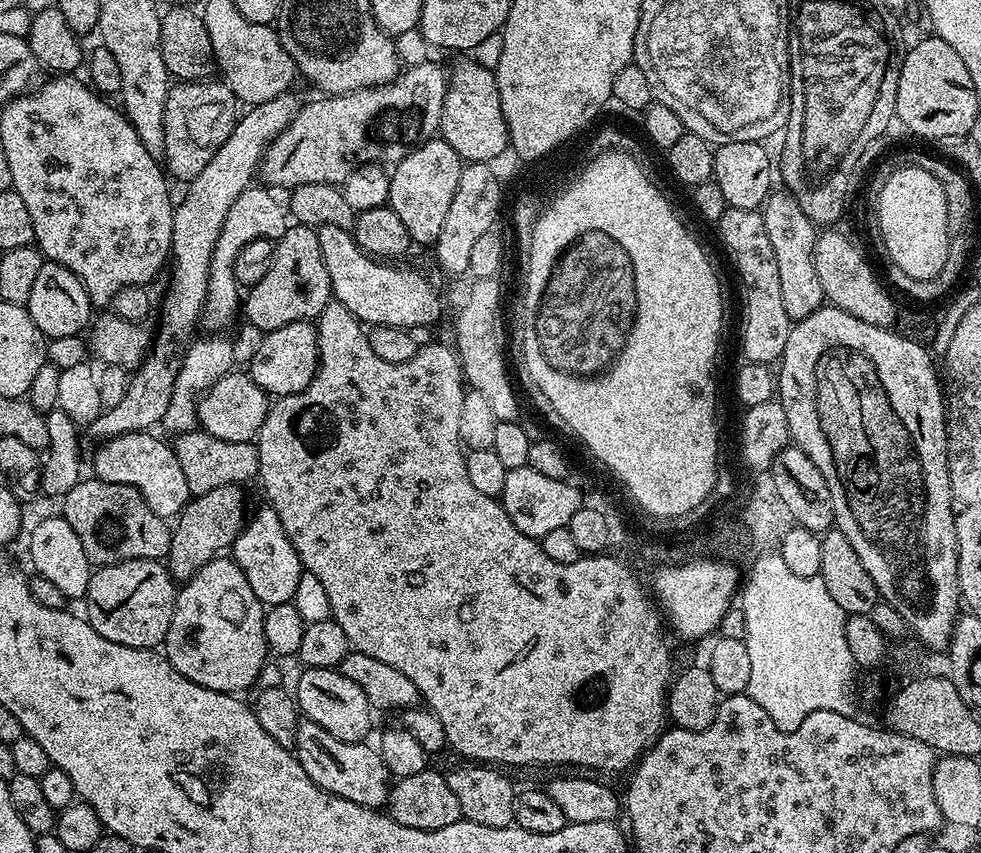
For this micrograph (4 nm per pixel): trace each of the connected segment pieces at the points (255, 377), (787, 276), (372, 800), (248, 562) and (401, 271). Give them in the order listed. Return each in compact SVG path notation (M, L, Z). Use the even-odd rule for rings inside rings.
M313 321L290 322L290 326L265 332L259 339L260 345L253 350L252 361L246 367L246 372L254 383L272 398L304 392L316 376L316 369L320 363Z
M773 190L764 199L762 215L766 222L766 235L770 237L770 246L774 250L774 258L778 261L778 279L782 286L782 302L786 309L786 314L795 322L806 318L814 310L825 307L824 291L822 281L818 278L818 270L814 270L814 246L818 235L817 225L813 224L810 218L798 206L798 202L793 198L792 193L787 190Z
M301 719L294 755L302 770L306 770L308 777L318 786L322 786L322 790L338 798L358 802L358 806L380 810L388 802L390 773L386 762L382 762L379 751L370 745L368 742L342 742L334 738L334 734L326 734L322 726Z
M263 506L256 513L247 517L243 530L236 536L230 549L231 559L246 574L246 582L250 582L250 590L254 590L260 603L265 606L273 604L291 604L294 589L298 587L298 578L302 565L290 538L282 530L282 522L278 514L270 506Z
M321 224L316 228L322 262L330 274L332 295L365 326L417 330L440 316L440 292L416 268L399 268L399 263L369 256L356 244L351 231Z

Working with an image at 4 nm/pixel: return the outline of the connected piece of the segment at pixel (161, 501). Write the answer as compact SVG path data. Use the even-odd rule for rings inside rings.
M151 431L127 432L121 436L113 436L96 452L92 460L95 479L102 482L114 482L122 486L136 488L142 498L162 519L171 521L180 515L188 504L192 491L186 486L186 478L182 474L182 466L178 463L176 449Z

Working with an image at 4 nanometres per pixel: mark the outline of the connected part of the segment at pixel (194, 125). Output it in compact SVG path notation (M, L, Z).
M216 78L209 79L207 82L185 80L173 83L169 87L166 98L166 114L164 115L164 159L162 164L167 175L173 181L187 182L198 178L198 174L202 174L206 162L210 162L210 158L214 158L214 154L218 154L222 142L226 142L226 138L230 138L238 119L236 108L238 109L236 95L229 90L227 84Z

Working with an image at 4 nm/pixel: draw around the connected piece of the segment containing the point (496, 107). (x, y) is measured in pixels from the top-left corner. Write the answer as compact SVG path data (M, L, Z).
M471 58L457 60L460 61L450 68L448 89L442 102L439 135L459 154L461 161L470 164L496 162L504 151L509 151L510 141L495 71L483 68Z

